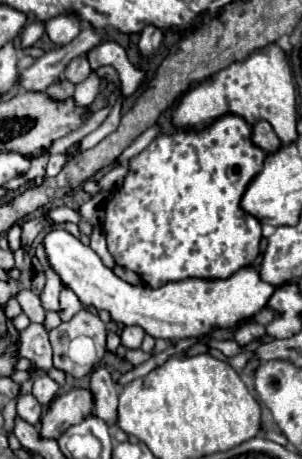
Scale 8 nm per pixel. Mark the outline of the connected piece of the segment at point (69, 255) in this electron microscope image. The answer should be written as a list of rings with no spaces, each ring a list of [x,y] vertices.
[[[66,230],[48,232],[44,236],[44,252],[52,270],[78,296],[82,306],[106,310],[118,324],[142,326],[152,338],[182,340],[208,334],[216,326],[236,326],[240,320],[262,310],[274,292],[274,286],[262,282],[254,268],[242,268],[226,280],[188,278],[182,282],[170,282],[162,288],[150,288],[144,284],[130,286],[106,268],[90,246],[82,244]]]

